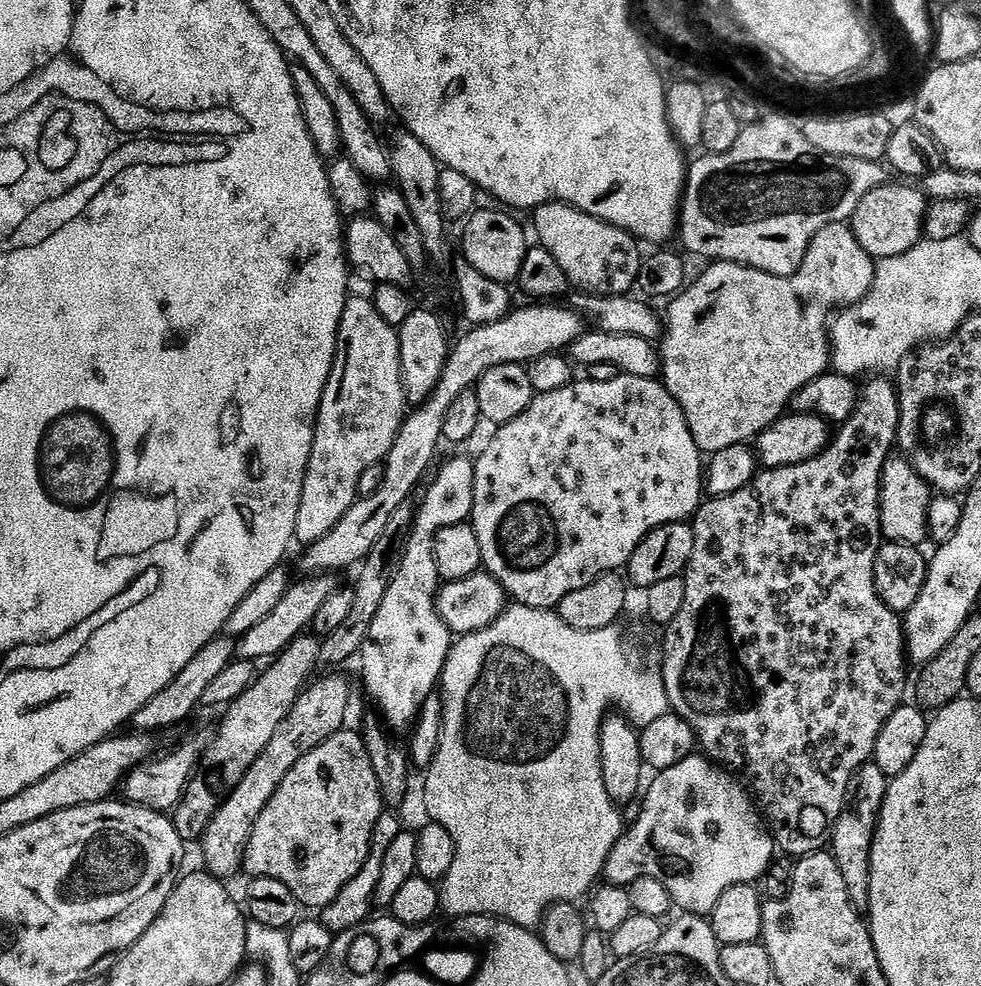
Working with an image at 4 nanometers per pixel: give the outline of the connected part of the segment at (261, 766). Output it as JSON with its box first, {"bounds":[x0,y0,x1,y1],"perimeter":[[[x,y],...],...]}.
{"bounds":[202,676,352,878],"perimeter":[[[328,676],[325,680],[317,679],[309,683],[296,700],[290,714],[278,726],[274,738],[270,738],[270,746],[246,770],[242,782],[238,782],[223,797],[220,809],[214,814],[210,826],[204,832],[202,847],[207,871],[217,878],[229,878],[241,871],[244,862],[244,847],[256,820],[266,810],[270,798],[282,786],[282,778],[294,770],[294,766],[310,750],[314,750],[322,742],[326,742],[335,732],[345,727],[344,719],[348,716],[348,707],[352,704],[352,688],[344,676]]]}

